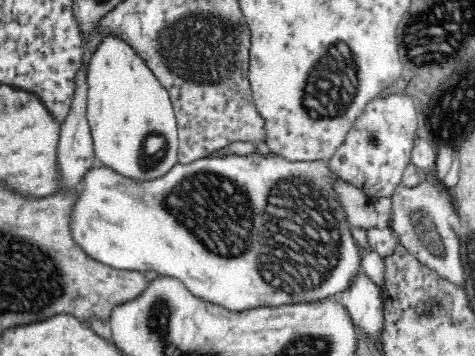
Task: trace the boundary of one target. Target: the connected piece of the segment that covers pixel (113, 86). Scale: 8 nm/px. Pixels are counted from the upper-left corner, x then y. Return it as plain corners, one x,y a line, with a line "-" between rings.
105,27
97,34
96,44
88,56
87,74
88,120
101,165
128,177
154,178
163,176
177,164
177,118
169,92
161,85
144,57

